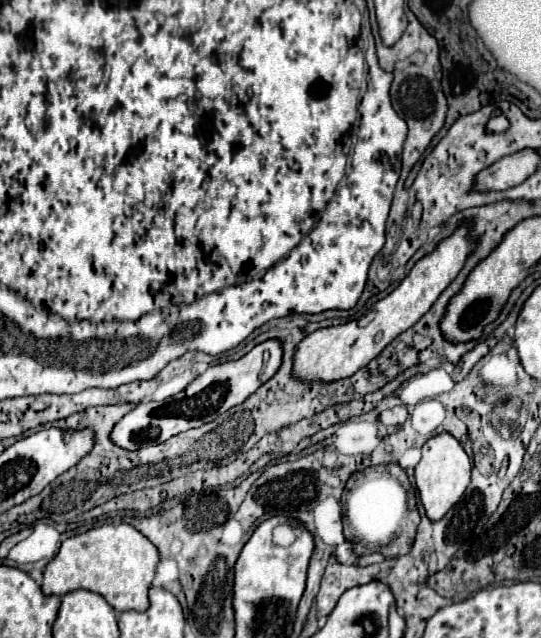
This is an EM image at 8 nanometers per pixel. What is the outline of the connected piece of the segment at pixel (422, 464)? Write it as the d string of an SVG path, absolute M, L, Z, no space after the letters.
M441 433L431 437L423 445L423 457L415 467L415 483L421 503L425 507L425 515L431 521L439 521L441 517L445 517L445 513L461 499L463 491L469 485L469 475L471 475L471 459L453 435Z

